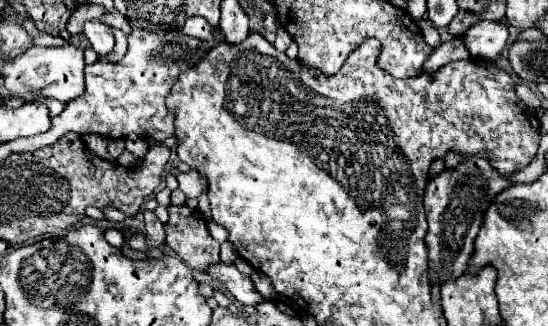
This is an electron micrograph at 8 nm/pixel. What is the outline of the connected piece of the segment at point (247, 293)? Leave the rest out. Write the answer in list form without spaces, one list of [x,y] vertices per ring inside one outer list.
[[[219,263],[219,267],[213,267],[209,271],[211,277],[223,281],[227,285],[227,291],[243,305],[259,305],[263,303],[263,295],[259,295],[259,291],[255,289],[253,281],[243,275],[235,265],[225,265],[225,263]]]

